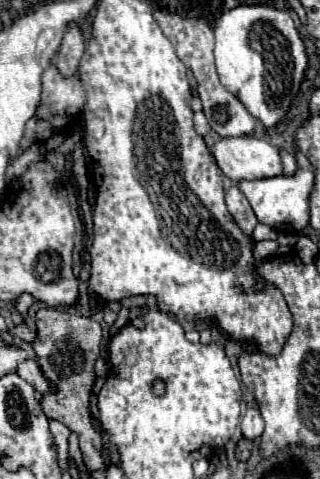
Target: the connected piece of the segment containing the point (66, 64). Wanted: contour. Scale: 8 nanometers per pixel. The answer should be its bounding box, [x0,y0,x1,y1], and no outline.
[55,22,85,76]

